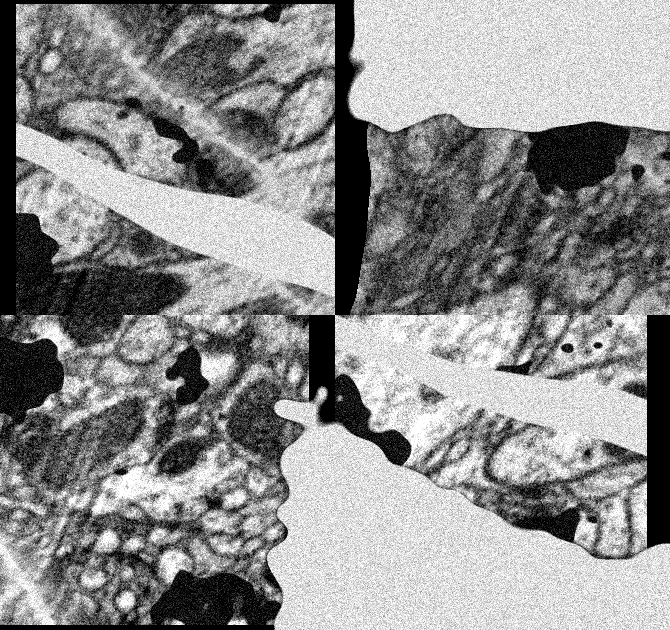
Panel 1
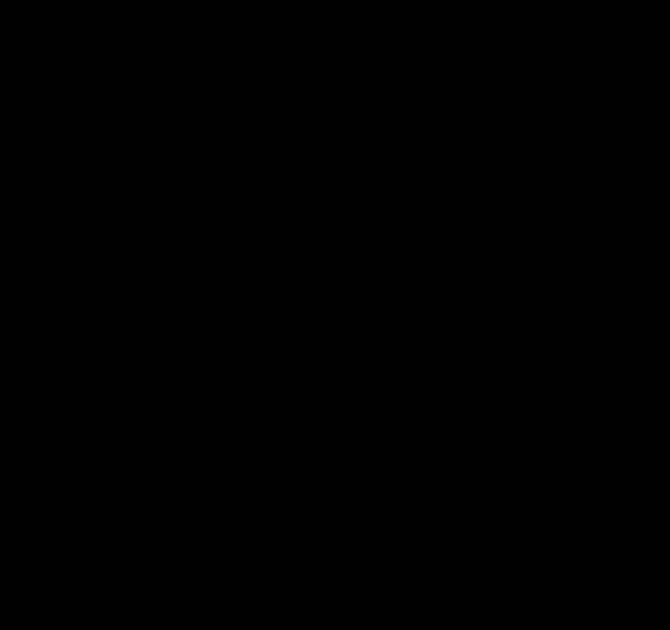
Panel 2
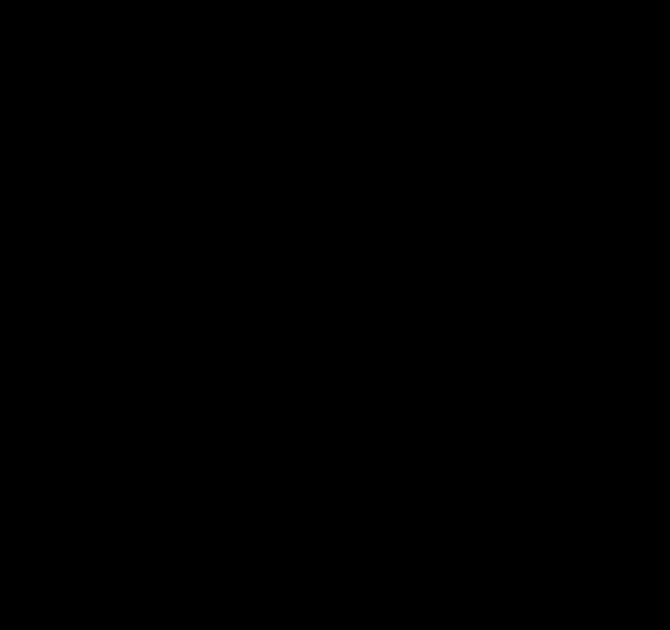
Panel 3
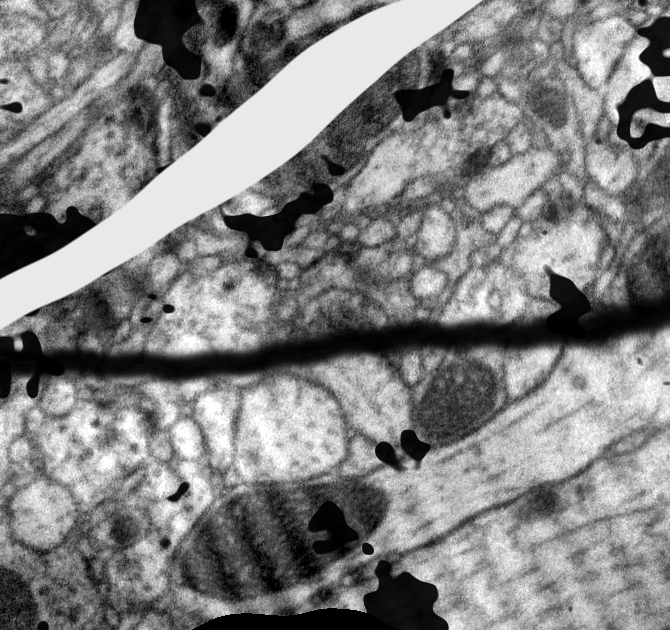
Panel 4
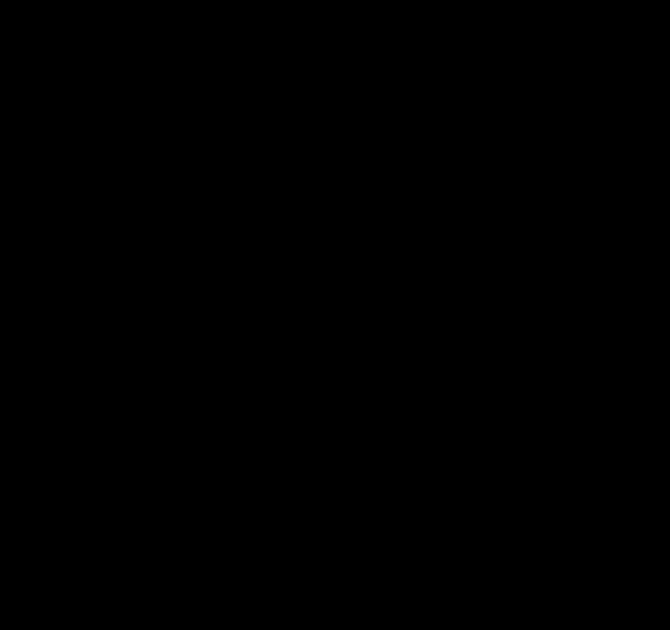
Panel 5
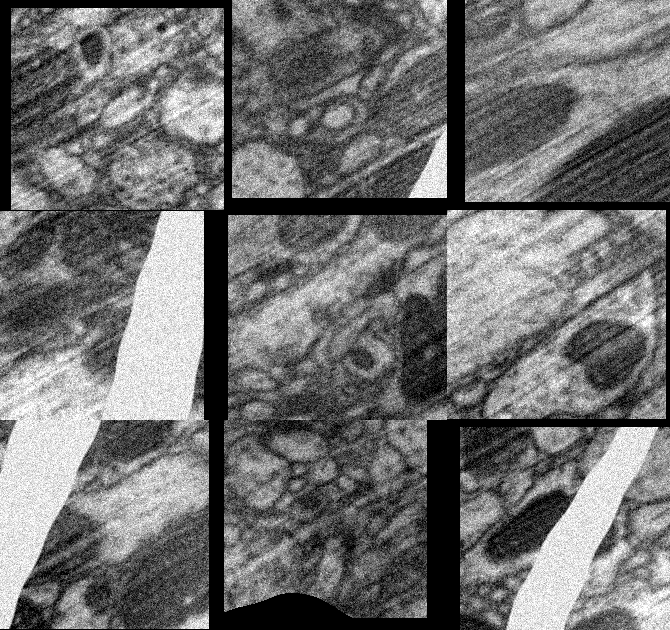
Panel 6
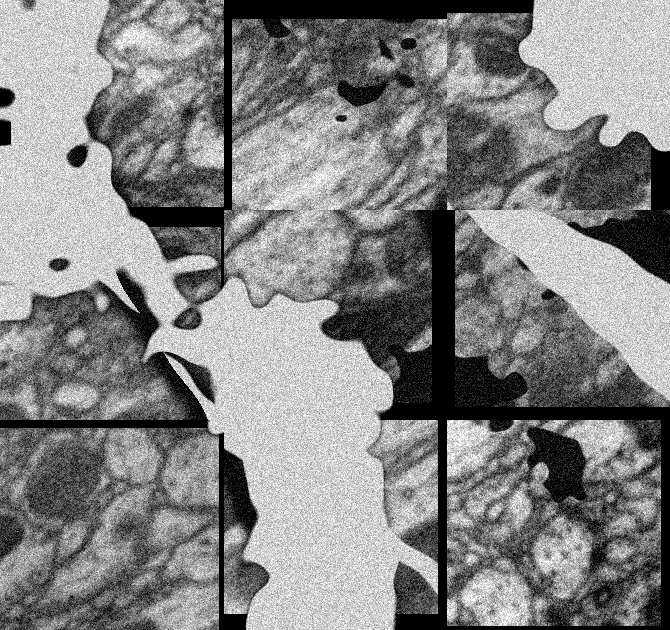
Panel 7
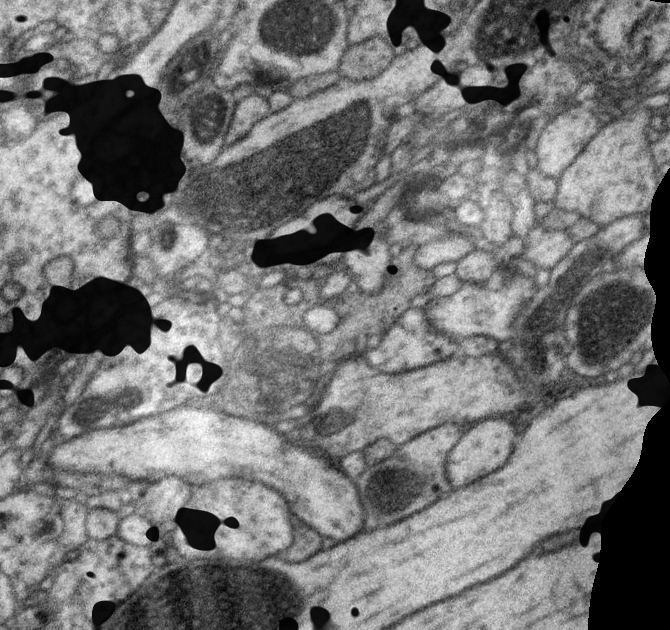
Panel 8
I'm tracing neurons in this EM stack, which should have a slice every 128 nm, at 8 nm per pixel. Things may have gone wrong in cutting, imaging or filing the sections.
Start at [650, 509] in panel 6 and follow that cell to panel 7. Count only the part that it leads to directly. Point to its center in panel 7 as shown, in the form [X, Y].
[170, 528]

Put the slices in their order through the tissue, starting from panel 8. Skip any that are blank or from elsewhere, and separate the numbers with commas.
8, 4, 1, 7, 6

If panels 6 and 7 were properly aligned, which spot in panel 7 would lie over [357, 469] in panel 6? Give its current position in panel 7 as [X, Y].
[654, 549]

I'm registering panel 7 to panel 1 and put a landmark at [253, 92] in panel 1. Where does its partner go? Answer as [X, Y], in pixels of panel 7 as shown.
[469, 188]

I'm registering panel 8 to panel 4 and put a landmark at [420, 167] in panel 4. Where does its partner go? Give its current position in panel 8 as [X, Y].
[366, 220]

